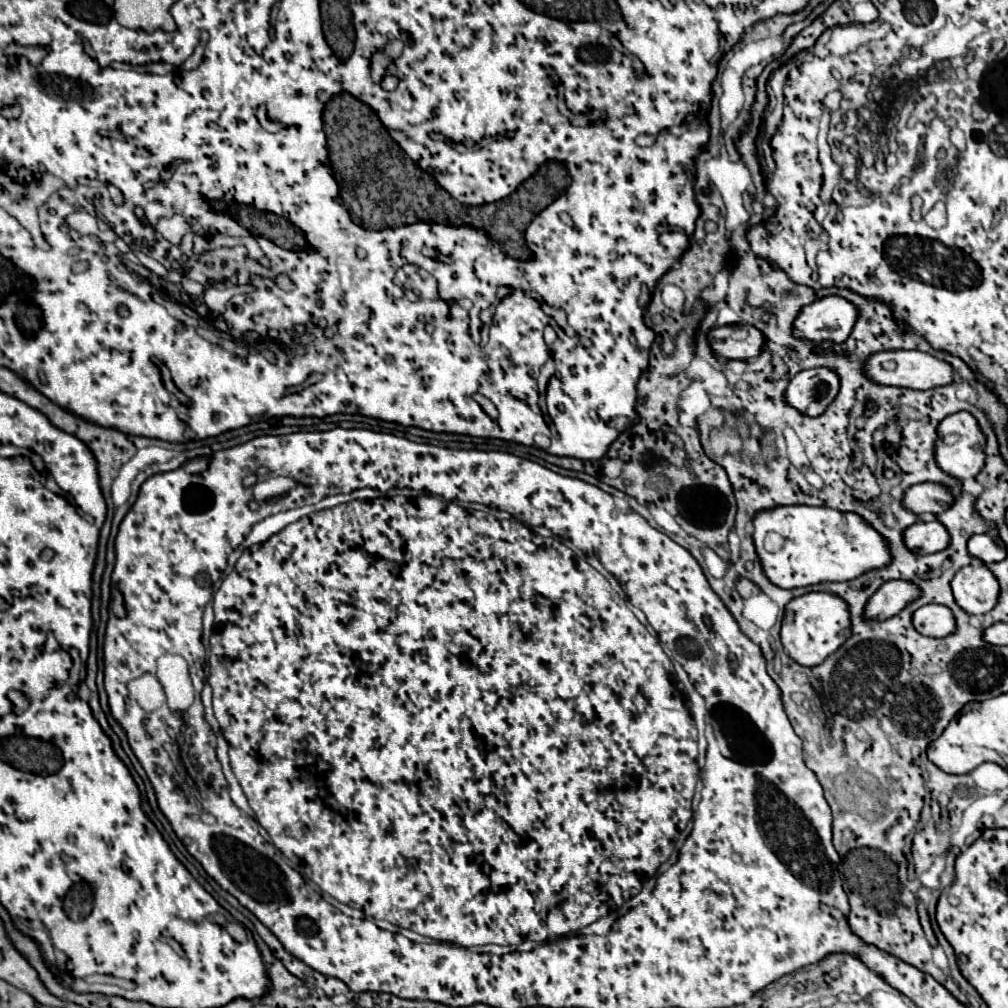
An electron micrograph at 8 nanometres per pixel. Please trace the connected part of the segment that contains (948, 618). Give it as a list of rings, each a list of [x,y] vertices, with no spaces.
[[[924,605],[914,613],[912,621],[918,633],[926,637],[948,637],[956,631],[956,619],[944,605]]]

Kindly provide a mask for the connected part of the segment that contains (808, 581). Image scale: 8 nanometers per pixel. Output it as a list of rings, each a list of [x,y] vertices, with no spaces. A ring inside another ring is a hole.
[[[790,505],[760,511],[754,517],[754,545],[766,577],[782,589],[808,587],[824,581],[850,581],[866,571],[884,569],[892,563],[888,541],[870,523],[856,513],[842,513],[828,507]],[[772,531],[784,537],[784,545],[776,553],[764,549],[764,539]]]

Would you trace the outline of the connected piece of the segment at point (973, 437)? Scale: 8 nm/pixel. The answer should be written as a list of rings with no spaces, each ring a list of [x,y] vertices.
[[[968,411],[948,415],[944,421],[940,421],[938,441],[936,441],[936,463],[940,465],[940,469],[944,469],[952,477],[958,477],[958,479],[976,477],[986,463],[984,447],[986,447],[986,437],[978,421],[974,419],[974,415],[970,415]]]

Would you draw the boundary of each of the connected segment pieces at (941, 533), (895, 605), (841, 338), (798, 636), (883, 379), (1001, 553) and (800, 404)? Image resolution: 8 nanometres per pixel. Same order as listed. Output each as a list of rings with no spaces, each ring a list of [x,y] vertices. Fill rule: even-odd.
[[[918,521],[904,531],[904,541],[914,553],[936,553],[948,547],[950,535],[940,521]]]
[[[892,579],[886,581],[868,601],[866,617],[888,619],[898,615],[906,605],[916,601],[922,595],[922,589],[912,581]]]
[[[830,295],[830,297],[818,299],[816,303],[806,305],[800,311],[794,323],[794,335],[806,337],[816,343],[822,343],[822,341],[844,343],[852,327],[856,325],[858,317],[860,317],[860,311],[854,303],[850,303],[844,297]]]
[[[812,591],[792,599],[786,605],[780,639],[784,649],[796,663],[804,667],[814,667],[820,665],[828,655],[832,655],[836,649],[840,649],[846,643],[846,639],[852,633],[850,627],[852,625],[850,625],[848,603],[844,603],[840,595],[832,595],[826,591]]]
[[[912,349],[912,351],[880,351],[866,359],[864,363],[868,379],[882,383],[882,385],[894,385],[894,387],[908,387],[908,389],[934,389],[942,385],[950,385],[956,377],[954,367],[930,353]]]
[[[988,533],[982,535],[972,535],[968,541],[968,551],[972,557],[980,559],[982,563],[996,563],[1006,557],[1006,547],[998,545]]]
[[[830,367],[800,371],[786,389],[786,401],[806,415],[820,415],[838,395],[840,377]]]

